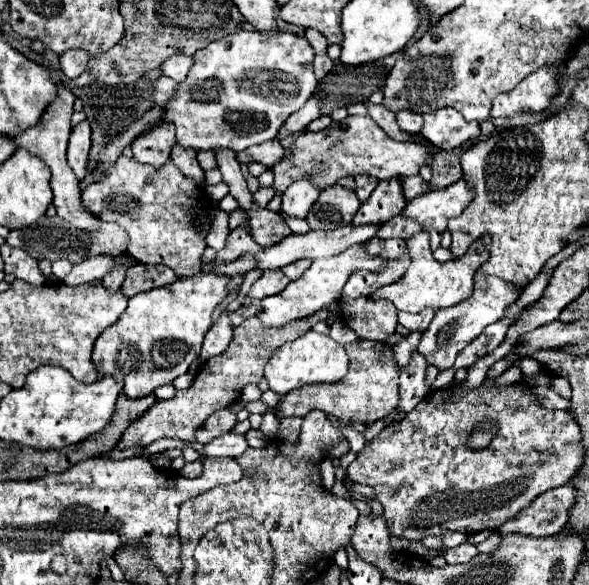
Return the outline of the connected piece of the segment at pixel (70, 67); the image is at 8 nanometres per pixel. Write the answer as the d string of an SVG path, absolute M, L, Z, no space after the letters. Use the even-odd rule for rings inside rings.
M68 50L66 54L60 56L60 64L62 64L62 72L66 74L66 78L76 78L86 70L88 64L88 54L84 50Z

